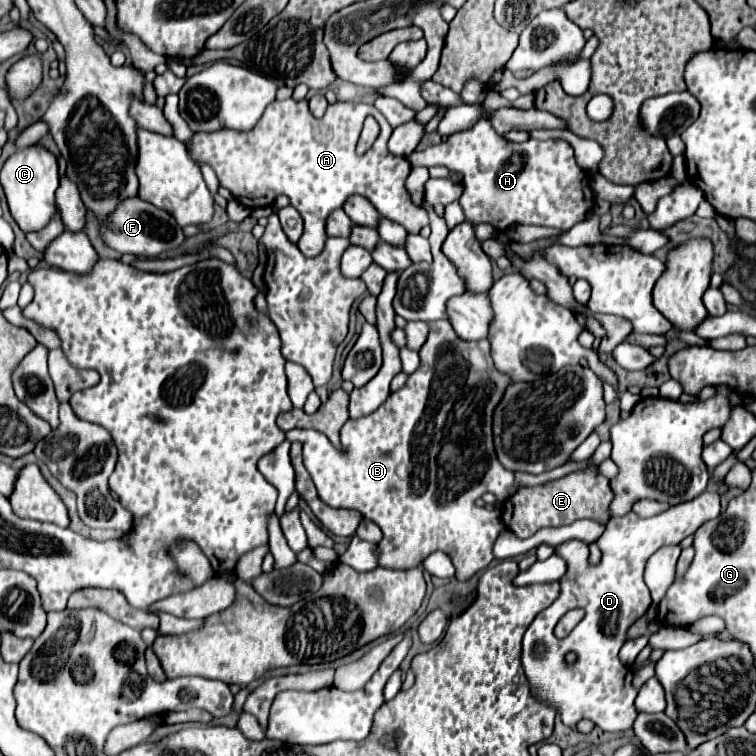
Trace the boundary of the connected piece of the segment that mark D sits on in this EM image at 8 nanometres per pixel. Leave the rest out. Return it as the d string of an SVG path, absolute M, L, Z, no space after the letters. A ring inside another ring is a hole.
M705 492L691 502L671 506L669 510L651 516L639 518L635 512L625 516L613 516L597 546L601 550L601 562L597 566L589 564L589 548L585 542L569 540L555 546L555 554L565 560L567 572L561 576L559 598L535 616L531 626L523 636L523 668L533 686L533 694L543 698L547 704L555 706L561 712L561 720L565 726L577 726L579 720L589 718L599 728L607 732L621 732L633 726L637 718L635 696L637 690L631 686L633 672L621 664L617 658L627 628L645 614L651 604L649 588L643 580L643 570L647 558L657 552L661 546L679 544L683 538L691 536L703 522L717 518L721 512L719 494ZM583 608L585 618L571 630L571 634L563 640L555 638L553 628L559 618L571 610ZM543 644L543 656L537 656L535 648ZM567 652L577 654L577 662L567 666L563 662Z

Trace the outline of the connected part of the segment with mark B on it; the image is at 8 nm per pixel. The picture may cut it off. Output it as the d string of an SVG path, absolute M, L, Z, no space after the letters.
M441 320L441 322L429 322L429 340L425 340L425 346L421 346L419 350L419 358L421 358L421 366L409 374L407 382L403 384L403 388L399 388L397 392L391 392L389 398L371 414L371 416L365 416L365 418L359 418L359 420L347 420L345 426L341 428L341 444L343 444L343 452L335 450L333 444L329 442L329 438L317 430L301 430L301 428L295 428L295 430L289 430L285 432L285 438L289 442L301 442L303 444L303 464L319 492L319 498L333 506L333 508L353 508L353 510L359 510L365 518L371 518L373 522L377 522L383 530L383 538L381 542L377 544L377 552L379 552L379 566L383 568L391 568L391 570L409 570L413 566L419 566L431 552L435 550L443 550L445 554L449 554L453 566L455 567L455 578L465 582L469 580L473 574L485 570L491 560L493 560L493 542L497 540L499 532L503 530L503 522L501 522L501 514L499 512L491 512L491 510L485 510L485 508L479 508L475 506L475 500L483 494L483 492L493 492L497 494L499 498L505 498L509 496L509 486L513 486L513 472L505 470L501 466L501 462L497 460L495 456L495 450L493 450L493 434L491 434L491 416L493 416L493 410L495 406L499 404L505 388L511 384L509 376L501 374L495 370L493 366L493 360L489 358L489 342L487 340L479 340L479 342L463 342L451 328L449 320Z

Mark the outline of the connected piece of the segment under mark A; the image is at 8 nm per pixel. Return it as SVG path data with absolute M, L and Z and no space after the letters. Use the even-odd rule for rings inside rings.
M287 98L287 100L281 100L281 102L273 100L267 106L265 114L261 116L261 120L257 122L257 126L253 130L247 130L247 132L217 130L217 132L197 132L197 134L193 134L193 138L187 142L187 152L189 152L189 156L193 158L195 164L199 164L199 166L209 164L215 170L215 174L219 178L219 184L223 188L227 188L245 208L253 210L253 208L259 208L259 206L271 206L277 196L287 194L291 198L291 206L301 214L301 218L305 222L303 234L301 234L297 246L305 256L315 256L323 250L323 244L325 244L325 238L327 238L327 234L325 234L327 216L335 208L341 208L351 194L365 196L381 216L405 226L405 230L409 234L419 234L419 230L425 224L429 224L425 210L421 210L419 206L413 204L411 194L405 188L405 180L411 172L411 166L409 166L407 158L395 156L387 150L387 140L389 140L391 132L393 132L393 128L385 120L385 116L381 112L377 112L375 106L371 106L371 104L335 102L335 104L329 104L323 118L315 118L309 112L307 100L297 102L293 98ZM365 116L372 116L377 120L379 126L381 126L381 134L378 135L375 144L371 146L371 150L367 154L357 156L355 144L357 144L359 130L361 130L361 124L363 124Z

